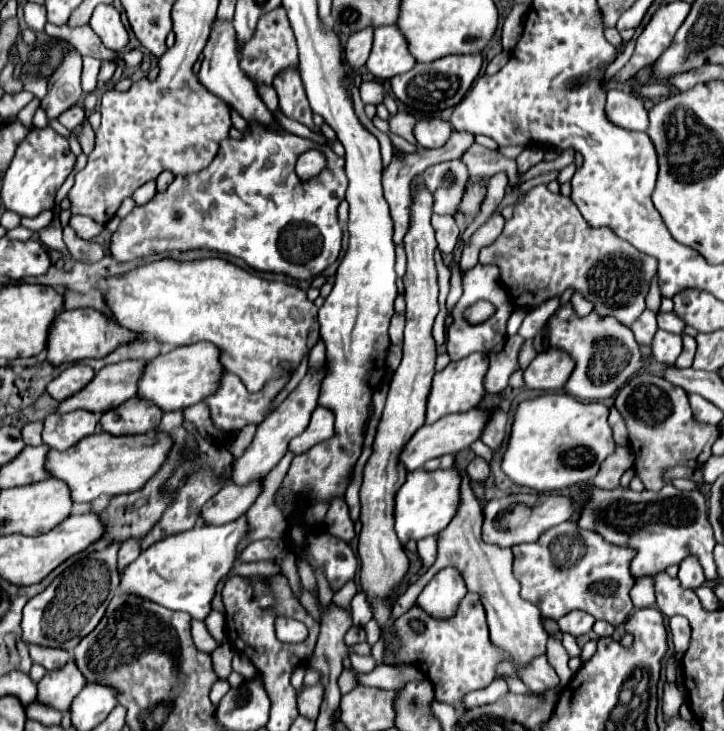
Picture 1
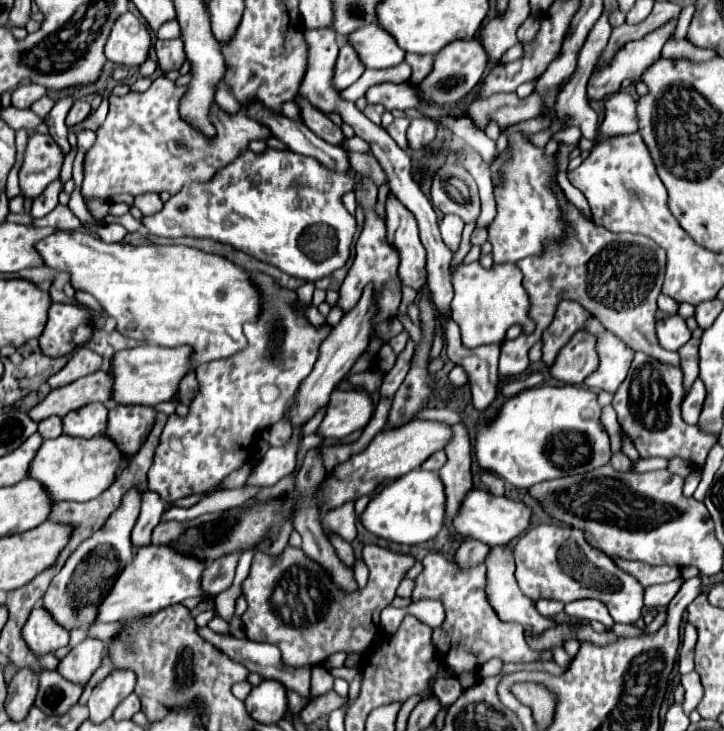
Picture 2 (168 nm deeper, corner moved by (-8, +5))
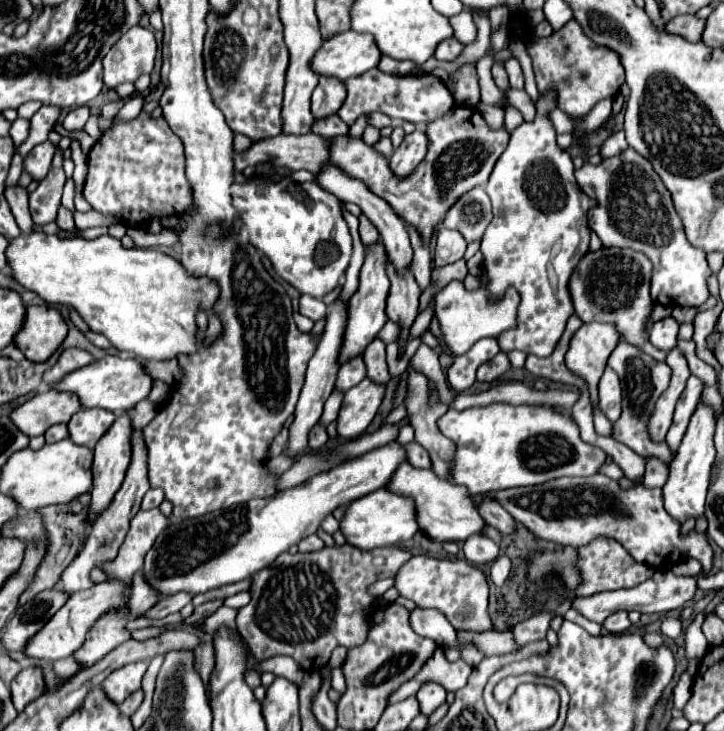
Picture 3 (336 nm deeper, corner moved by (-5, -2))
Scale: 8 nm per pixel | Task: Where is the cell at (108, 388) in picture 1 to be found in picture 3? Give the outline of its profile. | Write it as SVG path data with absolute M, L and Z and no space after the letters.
M54 388L36 394L22 406L18 406L10 418L26 436L40 436L52 424L68 422L80 408L80 400L72 392L56 392Z

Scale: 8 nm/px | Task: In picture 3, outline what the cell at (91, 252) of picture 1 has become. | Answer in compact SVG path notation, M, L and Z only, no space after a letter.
M60 206L60 210L58 210L56 224L58 224L58 228L62 228L62 230L74 230L74 228L76 228L74 218L72 218L72 212L66 210L64 206Z

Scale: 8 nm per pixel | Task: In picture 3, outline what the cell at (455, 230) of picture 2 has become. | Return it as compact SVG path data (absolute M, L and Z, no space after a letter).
M448 228L438 230L438 244L434 250L434 266L446 266L460 258L464 258L466 252L466 240L460 236L460 232L452 232Z

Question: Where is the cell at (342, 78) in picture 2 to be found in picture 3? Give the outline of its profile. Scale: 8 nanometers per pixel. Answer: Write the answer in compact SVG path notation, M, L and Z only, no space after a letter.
M320 76L320 82L312 94L312 114L314 118L324 118L338 112L344 102L344 82L328 76Z

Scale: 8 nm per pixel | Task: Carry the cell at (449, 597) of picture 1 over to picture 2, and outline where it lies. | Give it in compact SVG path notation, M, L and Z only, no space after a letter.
M465 539L463 545L459 547L457 555L455 555L455 563L457 565L463 565L463 567L467 567L467 565L479 565L479 563L485 561L489 549L491 547L485 545L485 543L481 543L481 541Z

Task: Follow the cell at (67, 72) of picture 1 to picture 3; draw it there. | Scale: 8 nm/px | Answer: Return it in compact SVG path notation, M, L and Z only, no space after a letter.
M56 148L52 168L50 168L46 180L42 180L40 186L30 194L30 214L32 214L34 224L42 226L56 218L64 182L66 182L66 176L64 176L64 168L62 168L62 150Z

